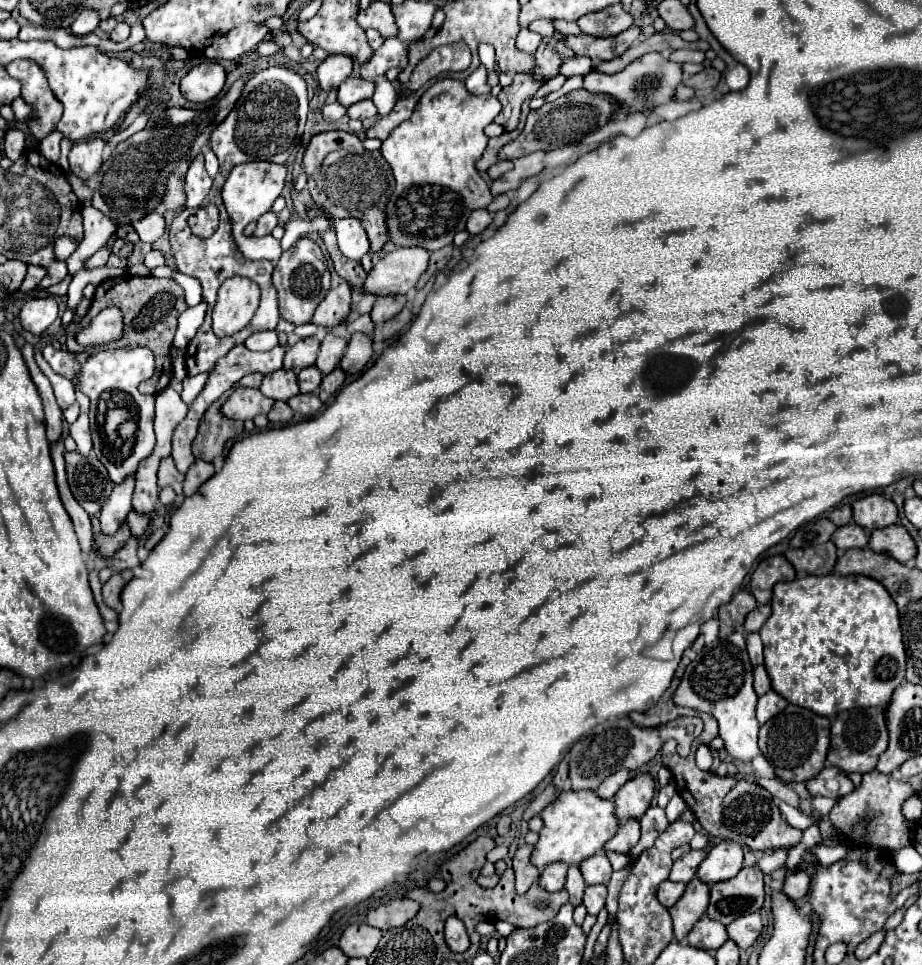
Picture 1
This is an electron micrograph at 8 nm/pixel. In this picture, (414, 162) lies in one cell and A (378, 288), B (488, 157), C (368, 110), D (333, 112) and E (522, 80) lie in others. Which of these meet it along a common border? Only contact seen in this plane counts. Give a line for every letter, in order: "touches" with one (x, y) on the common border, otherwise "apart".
A: touches (415, 245)
B: touches (478, 159)
C: apart
D: apart
E: touches (500, 109)

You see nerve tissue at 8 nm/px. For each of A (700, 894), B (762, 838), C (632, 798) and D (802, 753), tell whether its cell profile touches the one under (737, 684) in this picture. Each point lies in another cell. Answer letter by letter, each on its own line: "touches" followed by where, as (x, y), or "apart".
A: apart
B: touches (714, 718)
C: apart
D: touches (758, 740)

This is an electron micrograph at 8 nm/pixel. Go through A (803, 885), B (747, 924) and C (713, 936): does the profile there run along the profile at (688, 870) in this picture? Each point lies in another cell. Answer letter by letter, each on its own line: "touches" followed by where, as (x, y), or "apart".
A: apart
B: apart
C: apart

